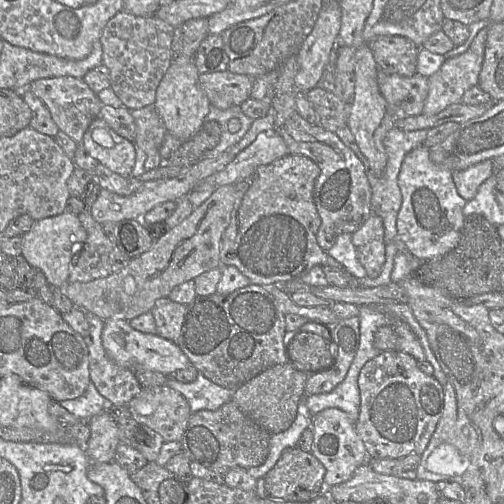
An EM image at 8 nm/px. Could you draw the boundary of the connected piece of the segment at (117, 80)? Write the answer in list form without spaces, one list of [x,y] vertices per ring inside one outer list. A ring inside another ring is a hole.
[[[124,10],[108,20],[100,43],[102,63],[110,72],[110,87],[129,110],[154,105],[160,81],[172,62],[171,42],[175,27],[152,16],[136,16]]]

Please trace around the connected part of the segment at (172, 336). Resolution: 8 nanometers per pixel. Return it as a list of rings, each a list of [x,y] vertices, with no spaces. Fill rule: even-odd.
[[[159,298],[151,309],[156,324],[156,334],[173,343],[179,338],[187,305]]]

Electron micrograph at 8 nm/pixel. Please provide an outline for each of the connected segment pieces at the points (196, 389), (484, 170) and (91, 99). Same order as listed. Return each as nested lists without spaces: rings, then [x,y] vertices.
[[[200,372],[191,383],[182,383],[168,378],[165,386],[182,394],[188,401],[192,413],[200,410],[217,410],[230,401],[234,393],[213,383]]]
[[[492,159],[484,160],[464,170],[451,172],[457,193],[466,201],[471,200],[479,186],[497,170]]]
[[[72,76],[40,78],[33,81],[28,88],[44,102],[59,129],[77,143],[83,140],[85,132],[98,117],[103,106],[97,94],[81,78]]]

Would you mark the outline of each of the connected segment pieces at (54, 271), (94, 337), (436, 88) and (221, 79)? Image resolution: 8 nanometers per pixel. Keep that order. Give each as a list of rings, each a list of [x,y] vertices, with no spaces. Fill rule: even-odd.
[[[63,212],[34,221],[30,230],[21,238],[22,255],[28,263],[35,270],[42,271],[52,287],[64,288],[68,283],[72,257],[82,249],[87,239],[87,232],[77,215]]]
[[[86,312],[90,329],[84,337],[89,350],[90,379],[97,391],[113,405],[128,405],[141,392],[135,373],[112,361],[102,345],[104,320]]]
[[[487,27],[482,28],[466,52],[446,59],[439,70],[428,77],[429,90],[422,114],[435,115],[451,104],[461,103],[464,92],[478,85],[487,31]]]
[[[224,70],[200,73],[199,83],[210,105],[225,110],[232,106],[240,106],[250,98],[253,78]]]

